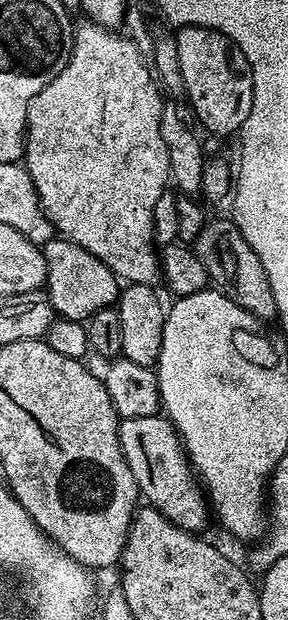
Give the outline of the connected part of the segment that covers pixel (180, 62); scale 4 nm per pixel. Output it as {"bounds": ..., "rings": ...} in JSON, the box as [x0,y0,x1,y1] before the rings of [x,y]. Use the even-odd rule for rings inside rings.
{"bounds":[175,25,253,137],"rings":[[[186,25],[176,30],[175,39],[176,35],[177,69],[181,72],[179,85],[185,90],[188,106],[192,110],[196,124],[201,124],[207,132],[218,133],[221,137],[229,137],[232,133],[233,136],[240,134],[242,127],[247,123],[247,115],[251,115],[253,102],[253,80],[247,59],[222,33],[214,29]]]}

